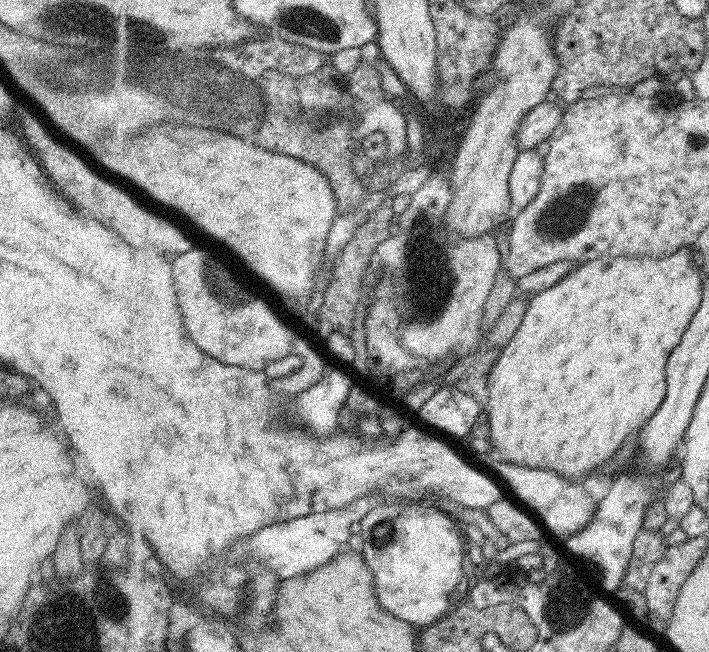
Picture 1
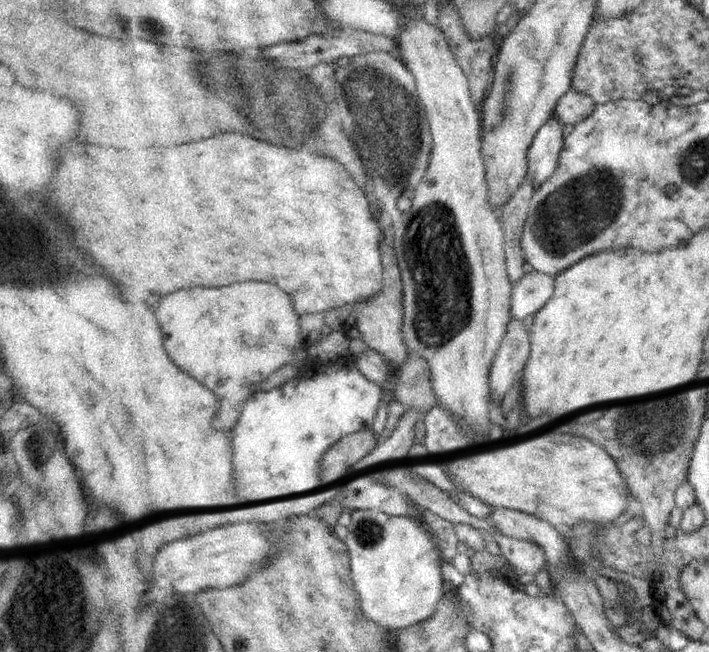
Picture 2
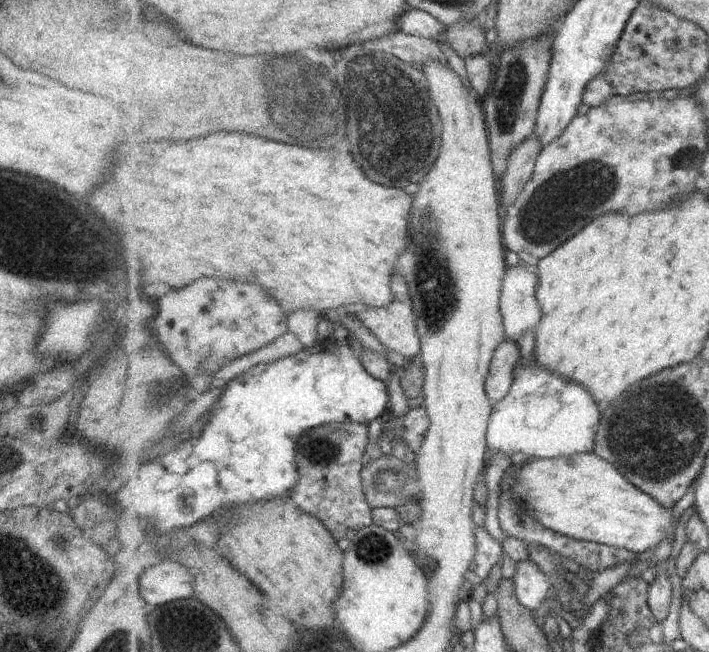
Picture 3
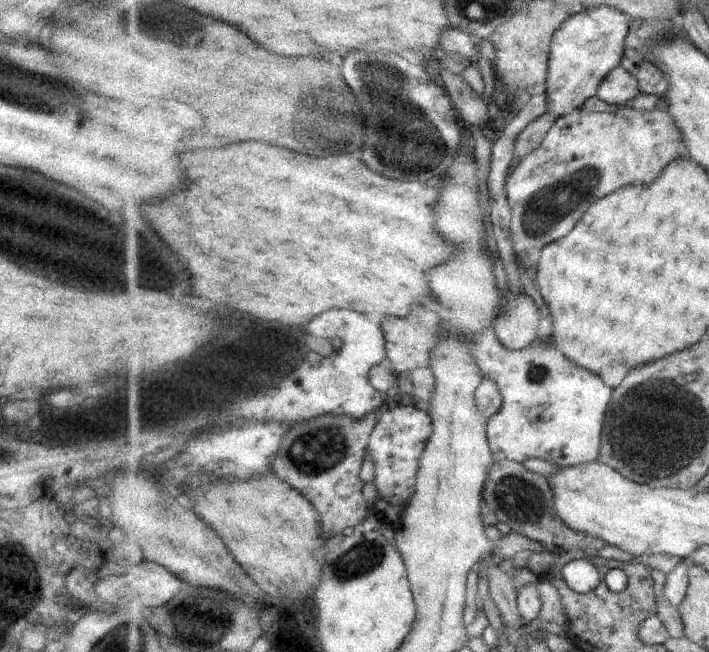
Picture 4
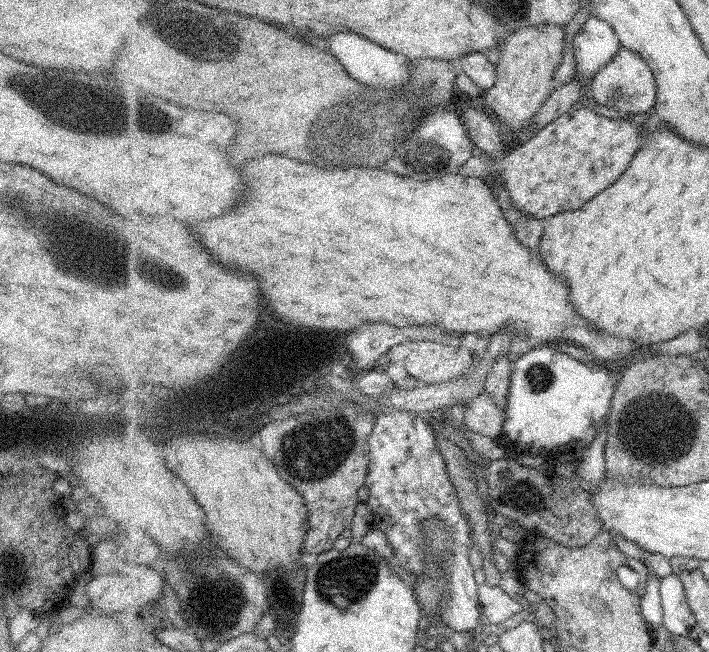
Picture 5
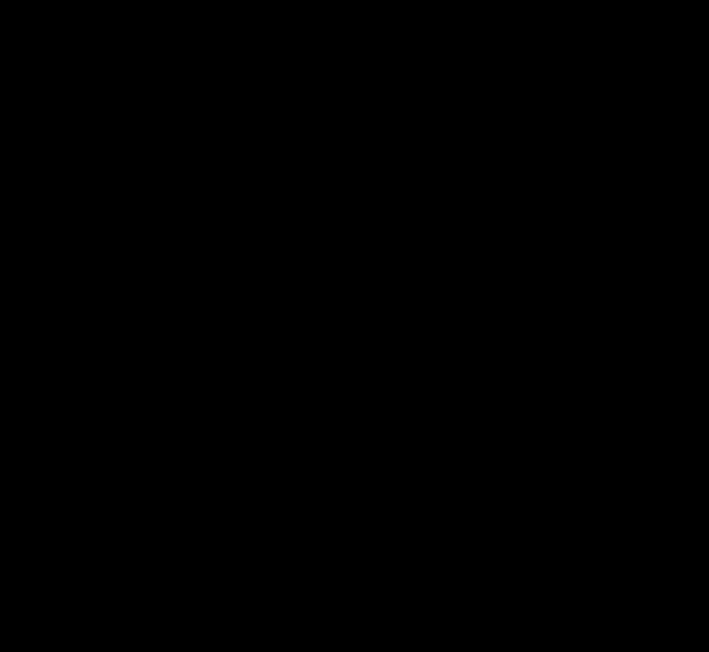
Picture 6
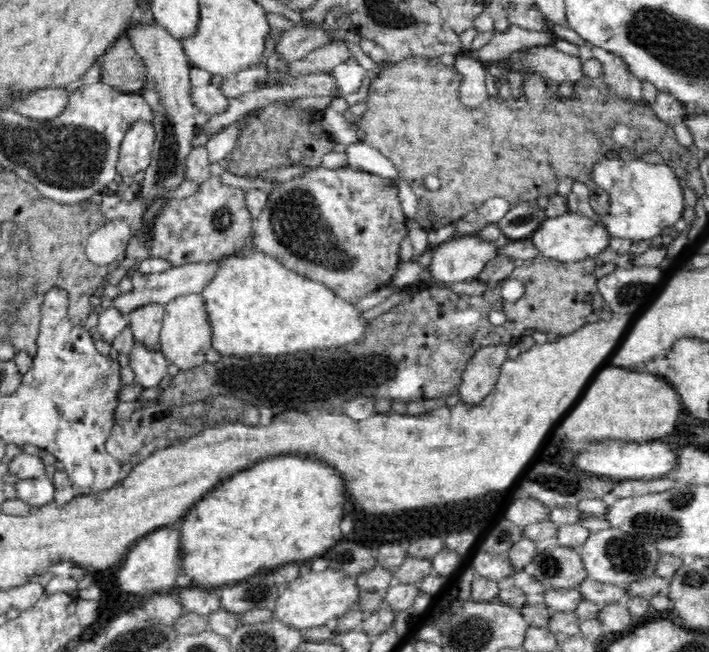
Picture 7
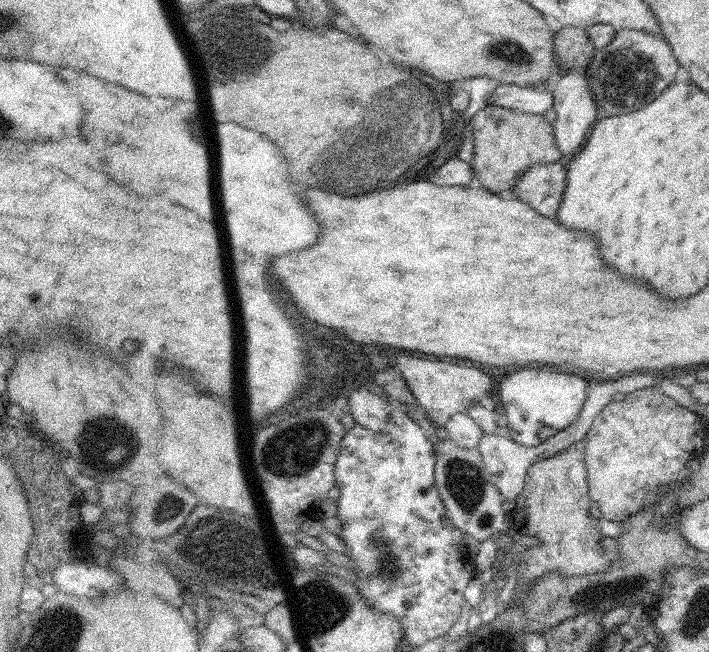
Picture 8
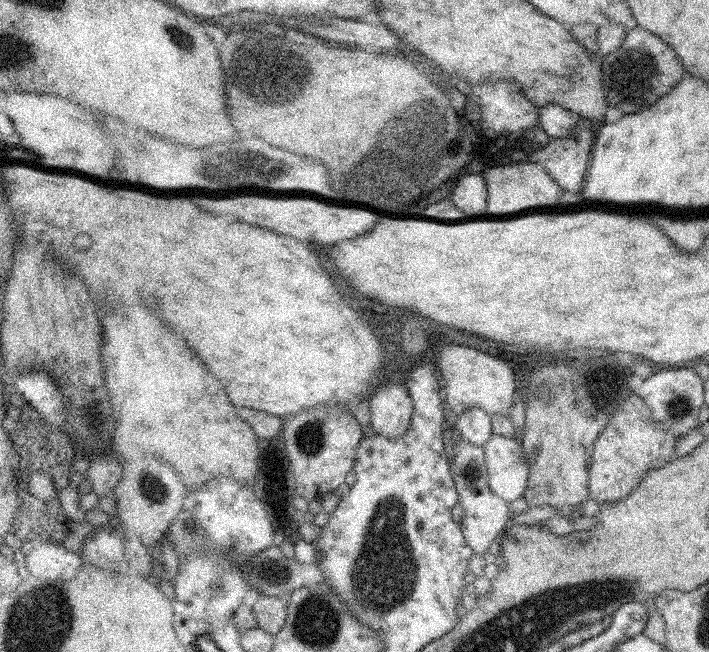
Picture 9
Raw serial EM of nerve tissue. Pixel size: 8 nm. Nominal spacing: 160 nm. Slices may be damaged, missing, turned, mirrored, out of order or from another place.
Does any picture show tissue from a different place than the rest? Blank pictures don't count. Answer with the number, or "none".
7

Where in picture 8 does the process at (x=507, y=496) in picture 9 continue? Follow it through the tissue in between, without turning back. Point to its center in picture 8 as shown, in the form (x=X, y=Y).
(x=509, y=462)

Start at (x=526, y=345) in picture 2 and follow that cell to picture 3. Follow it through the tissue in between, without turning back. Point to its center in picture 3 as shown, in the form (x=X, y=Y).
(x=501, y=376)

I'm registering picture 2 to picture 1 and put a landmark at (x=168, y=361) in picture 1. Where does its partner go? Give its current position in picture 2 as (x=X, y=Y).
(x=161, y=393)

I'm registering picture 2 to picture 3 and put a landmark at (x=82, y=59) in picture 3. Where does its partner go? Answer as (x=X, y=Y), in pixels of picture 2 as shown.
(x=83, y=63)

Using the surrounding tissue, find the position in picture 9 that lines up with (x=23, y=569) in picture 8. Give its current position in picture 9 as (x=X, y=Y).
(x=15, y=565)

